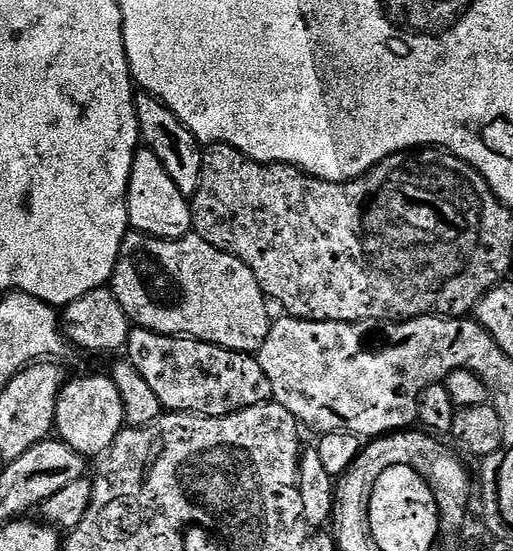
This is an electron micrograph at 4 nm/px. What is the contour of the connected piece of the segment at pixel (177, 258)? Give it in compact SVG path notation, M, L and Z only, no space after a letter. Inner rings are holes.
M128 234L123 238L123 244L119 248L119 258L115 262L115 272L111 275L109 281L109 291L119 304L119 309L127 315L128 321L140 329L157 332L161 336L181 336L193 340L200 340L206 344L212 344L218 348L227 348L230 352L245 352L248 354L256 351L257 345L261 340L261 328L255 325L255 300L251 297L251 292L247 289L248 281L239 277L239 272L244 271L243 263L236 260L228 252L217 250L209 246L202 238L194 234L188 234L179 240L156 240L154 236L145 236L142 234Z

